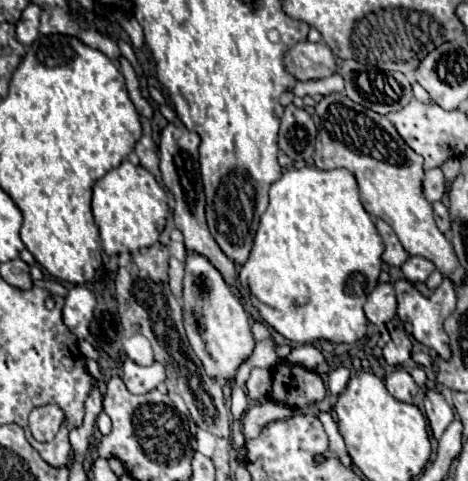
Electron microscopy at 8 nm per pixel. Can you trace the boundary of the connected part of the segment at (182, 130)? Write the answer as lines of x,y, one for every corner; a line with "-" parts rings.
168,124
162,130
162,138
160,138
160,170
162,170
162,182
166,184
166,188
176,196
176,206
174,206
174,222
176,228
184,234
184,244
188,252
198,252
202,256
206,256
224,276
224,280
232,286
234,290
234,282
236,282
236,270
234,270
234,262
230,258
226,258
226,254
220,250
220,246
216,244
216,240
212,238
208,226
206,226
206,218
204,218
204,192
202,192
202,180
200,180
200,164
198,164
198,146
200,146
200,136
196,132
190,132
186,126
182,124

